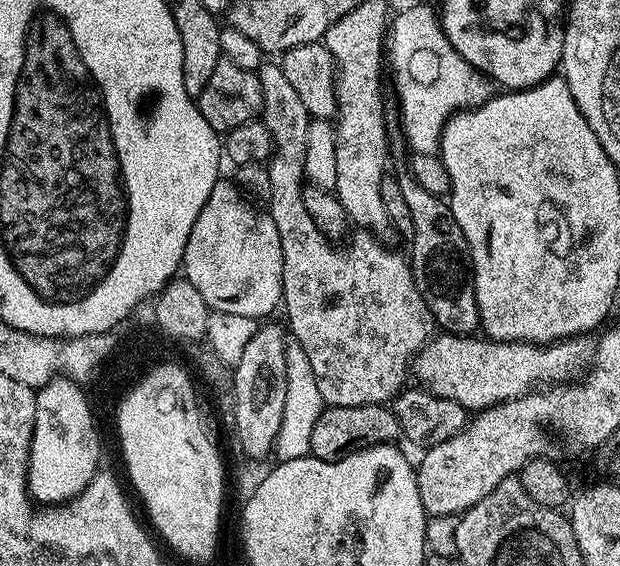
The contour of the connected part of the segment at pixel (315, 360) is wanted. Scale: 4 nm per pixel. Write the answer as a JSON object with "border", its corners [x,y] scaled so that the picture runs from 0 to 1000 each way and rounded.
{"border":[[[421,110],[416,131],[426,178],[423,214],[429,228],[435,228],[442,261],[437,281],[429,288],[429,371],[439,382],[442,398],[448,398],[448,426],[455,426],[455,549],[465,555],[463,583],[500,636],[500,652],[506,652],[506,666],[513,673],[513,694],[519,694],[527,717],[631,714],[653,689],[652,668],[660,668],[666,634],[700,592],[700,565],[694,546],[668,504],[660,459],[653,452],[650,458],[639,443],[624,443],[606,424],[611,420],[602,410],[592,405],[569,406],[568,424],[556,436],[540,436],[535,431],[540,428],[521,415],[513,398],[506,398],[490,353],[494,242],[500,235],[505,208],[494,186],[487,186],[481,157],[468,150],[450,110]]]}

